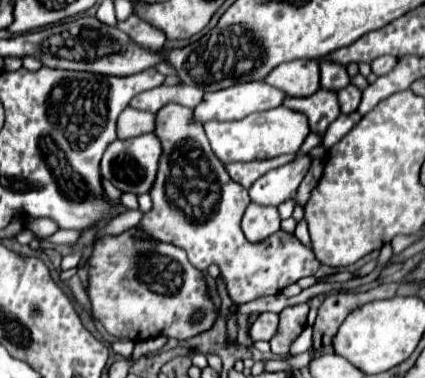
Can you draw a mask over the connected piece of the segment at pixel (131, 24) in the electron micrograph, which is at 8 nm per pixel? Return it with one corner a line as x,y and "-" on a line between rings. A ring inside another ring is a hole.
129,16
125,22
117,22
117,28
127,32
137,44
151,50
159,50
167,42
167,36
163,32
159,32
149,22
139,20
139,16

